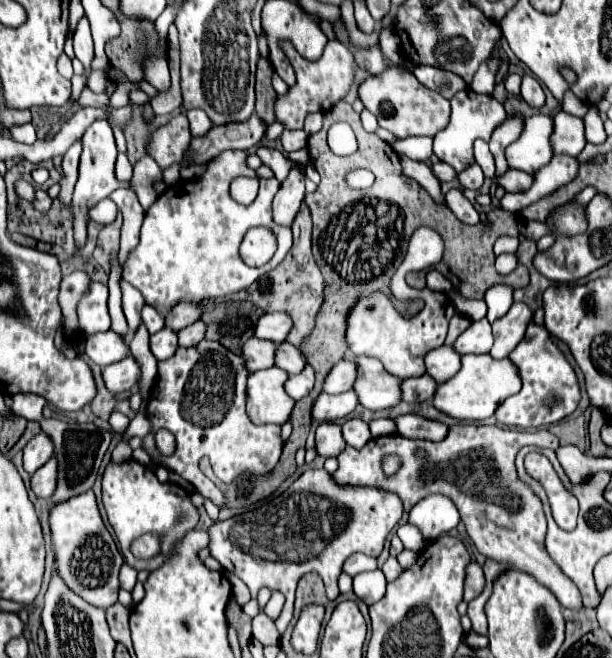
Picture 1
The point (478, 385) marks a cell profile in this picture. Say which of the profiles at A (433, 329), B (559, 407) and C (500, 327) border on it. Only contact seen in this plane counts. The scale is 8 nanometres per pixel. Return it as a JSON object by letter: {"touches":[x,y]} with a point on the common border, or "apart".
{"A":"apart","B":{"touches":[519,389]},"C":{"touches":[497,358]}}

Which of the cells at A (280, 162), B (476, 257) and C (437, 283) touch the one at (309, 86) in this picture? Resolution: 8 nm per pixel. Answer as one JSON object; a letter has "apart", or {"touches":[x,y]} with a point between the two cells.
{"A":"apart","B":{"touches":[332,106]},"C":"apart"}

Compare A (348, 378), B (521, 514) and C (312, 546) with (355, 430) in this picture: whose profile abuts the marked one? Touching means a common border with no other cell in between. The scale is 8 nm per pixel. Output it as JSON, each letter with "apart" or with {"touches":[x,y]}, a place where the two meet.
{"A":"apart","B":{"touches":[359,447]},"C":"apart"}

